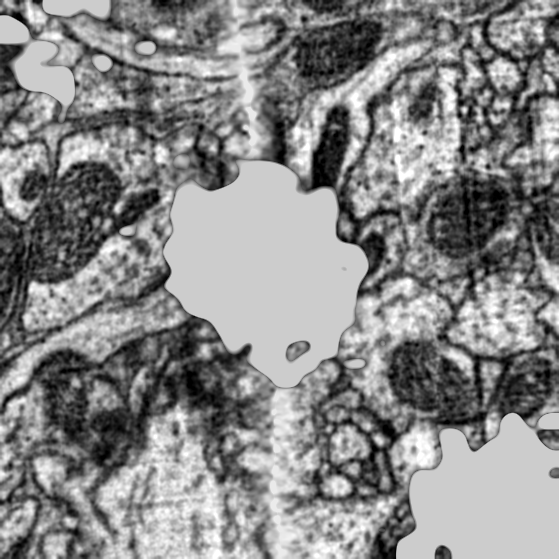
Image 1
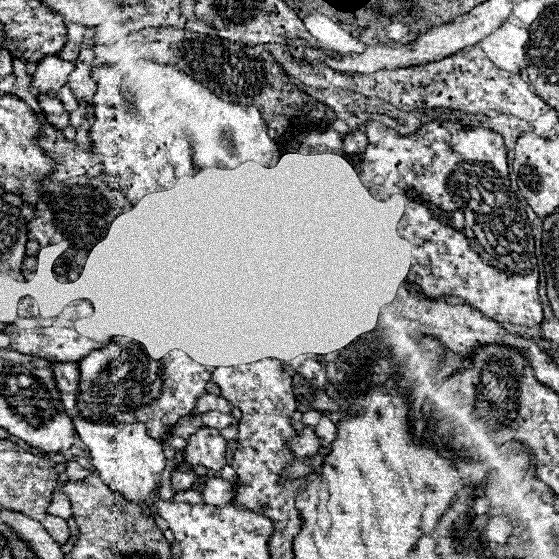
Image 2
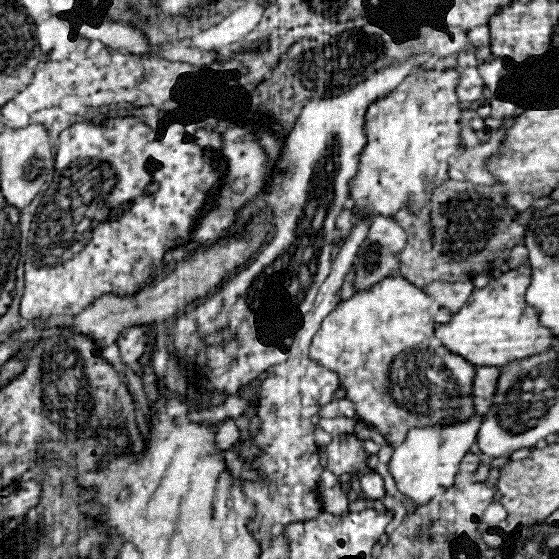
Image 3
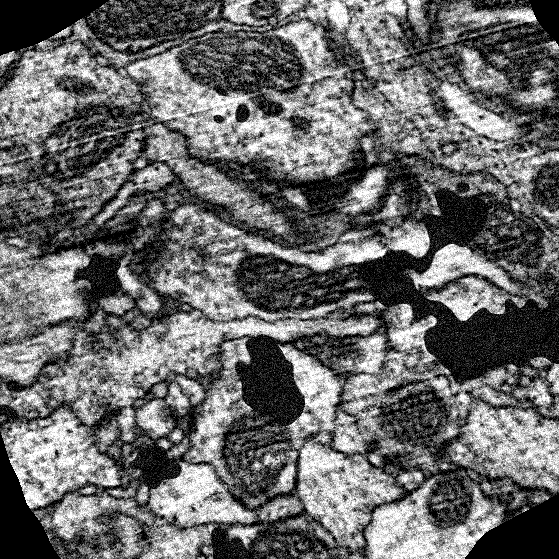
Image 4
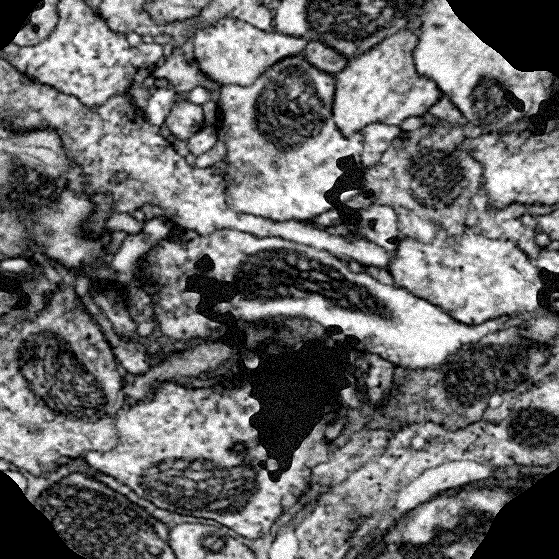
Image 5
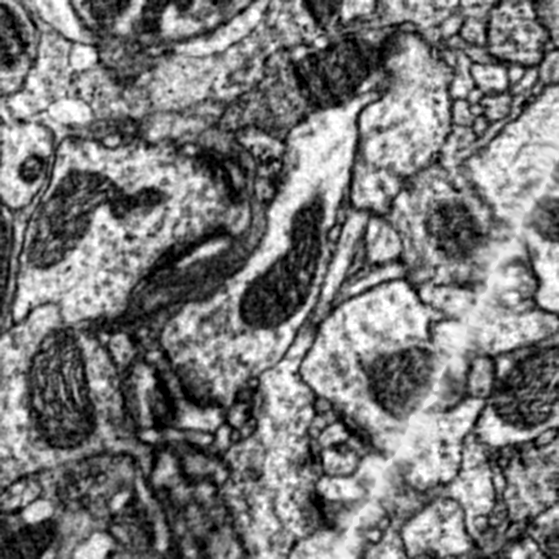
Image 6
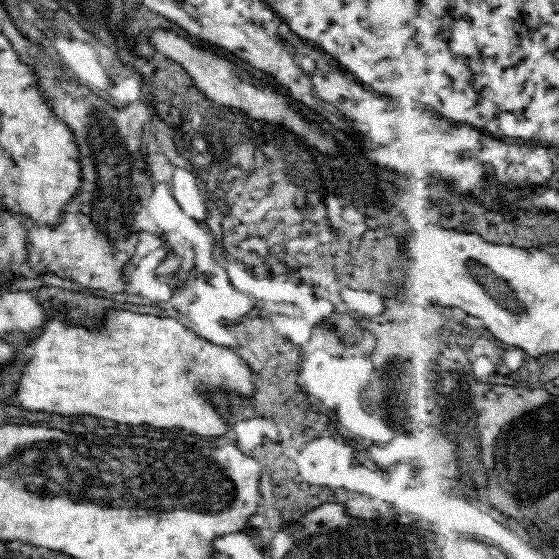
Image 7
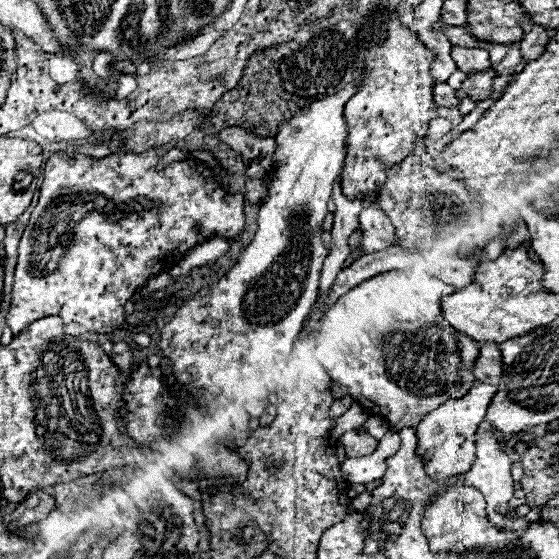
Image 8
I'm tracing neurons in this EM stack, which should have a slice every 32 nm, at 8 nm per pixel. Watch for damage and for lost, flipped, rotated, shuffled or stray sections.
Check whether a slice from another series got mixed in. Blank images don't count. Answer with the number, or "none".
7

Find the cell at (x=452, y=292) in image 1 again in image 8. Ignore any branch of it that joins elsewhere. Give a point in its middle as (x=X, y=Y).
(x=458, y=273)

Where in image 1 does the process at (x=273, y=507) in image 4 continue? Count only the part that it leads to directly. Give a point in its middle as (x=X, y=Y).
(x=490, y=372)

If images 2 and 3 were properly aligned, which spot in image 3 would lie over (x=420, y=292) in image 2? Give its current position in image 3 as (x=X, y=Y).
(x=143, y=286)

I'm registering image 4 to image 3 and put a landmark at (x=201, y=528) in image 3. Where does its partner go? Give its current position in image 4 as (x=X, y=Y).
(x=23, y=327)

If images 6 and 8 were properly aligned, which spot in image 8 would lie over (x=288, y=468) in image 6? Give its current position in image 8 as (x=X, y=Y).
(x=311, y=455)

